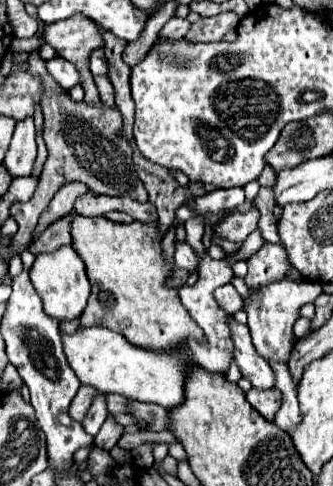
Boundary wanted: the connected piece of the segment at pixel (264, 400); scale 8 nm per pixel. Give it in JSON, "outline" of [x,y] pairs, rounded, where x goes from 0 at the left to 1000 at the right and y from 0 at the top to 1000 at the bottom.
{"outline":[[[832,798],[814,800],[754,800],[742,809],[742,825],[754,829],[754,837],[766,846],[784,850],[784,858],[796,858],[802,866],[820,866],[820,850],[832,846],[832,833],[844,833],[844,809],[832,809]]]}

